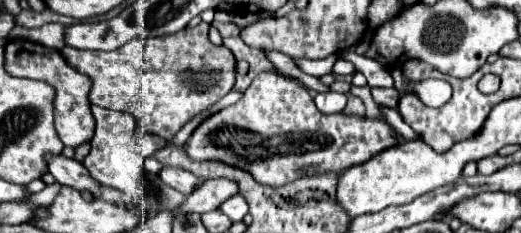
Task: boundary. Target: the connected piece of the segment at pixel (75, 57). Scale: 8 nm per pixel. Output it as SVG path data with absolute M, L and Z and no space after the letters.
M200 22L198 26L168 36L158 38L134 38L112 52L92 52L92 50L70 50L68 46L60 50L60 54L70 62L70 66L92 80L90 104L128 112L136 118L136 124L146 134L156 134L164 140L170 140L186 122L190 122L196 114L212 108L220 98L224 98L234 88L236 76L236 60L234 54L226 46L214 46L208 40L210 24Z

